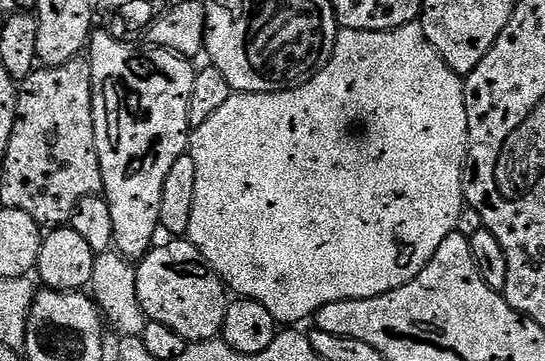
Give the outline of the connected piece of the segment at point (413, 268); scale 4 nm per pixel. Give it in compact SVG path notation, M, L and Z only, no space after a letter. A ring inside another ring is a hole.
M421 23L405 24L396 30L387 32L361 32L351 28L342 28L334 43L332 54L324 61L322 67L311 75L309 80L302 81L296 88L288 88L280 92L234 92L228 98L228 102L224 102L224 106L220 106L220 110L216 110L216 114L212 114L212 118L208 118L208 122L197 125L191 131L188 155L192 158L192 162L196 162L196 202L192 206L192 222L188 239L191 244L196 246L196 250L202 255L203 260L214 269L214 273L222 279L223 284L235 297L260 302L260 306L264 306L264 310L268 310L268 314L272 314L275 325L301 325L298 324L301 320L306 320L309 316L310 319L317 317L319 310L328 302L376 298L380 294L386 294L407 284L412 278L416 278L416 274L420 274L420 270L424 270L424 266L436 254L436 250L440 250L440 242L444 242L444 238L448 238L448 234L452 234L458 227L458 219L464 207L462 170L466 166L466 148L469 145L466 85L463 77L452 71L444 62L444 58L440 58L438 51L428 42Z

